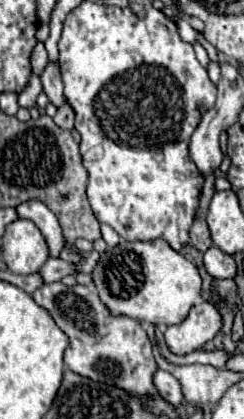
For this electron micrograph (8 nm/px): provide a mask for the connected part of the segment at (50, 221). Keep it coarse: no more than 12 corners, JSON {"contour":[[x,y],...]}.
{"contour":[[41,201],[17,205],[21,219],[33,221],[59,255],[65,241],[57,217]]}

